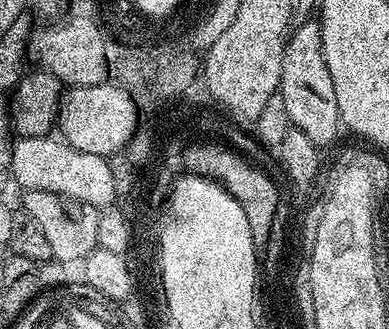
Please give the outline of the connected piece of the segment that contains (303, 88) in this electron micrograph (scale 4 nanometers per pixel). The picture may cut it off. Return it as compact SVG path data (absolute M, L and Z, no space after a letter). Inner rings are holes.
M319 20L304 21L286 43L278 91L282 95L282 103L286 103L286 115L291 128L306 131L306 135L310 135L318 147L330 144L336 132L341 132L338 99L334 99L334 82L330 80L330 67L326 67L326 55L322 51Z

